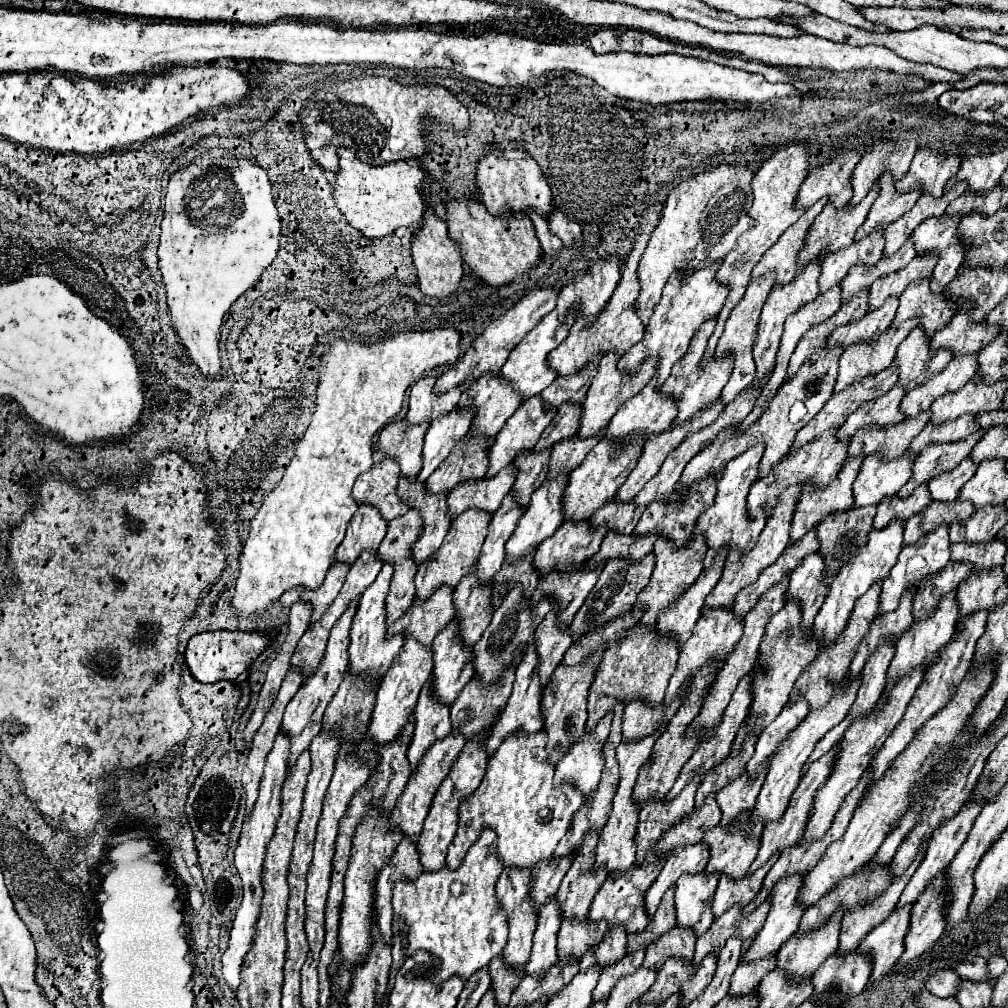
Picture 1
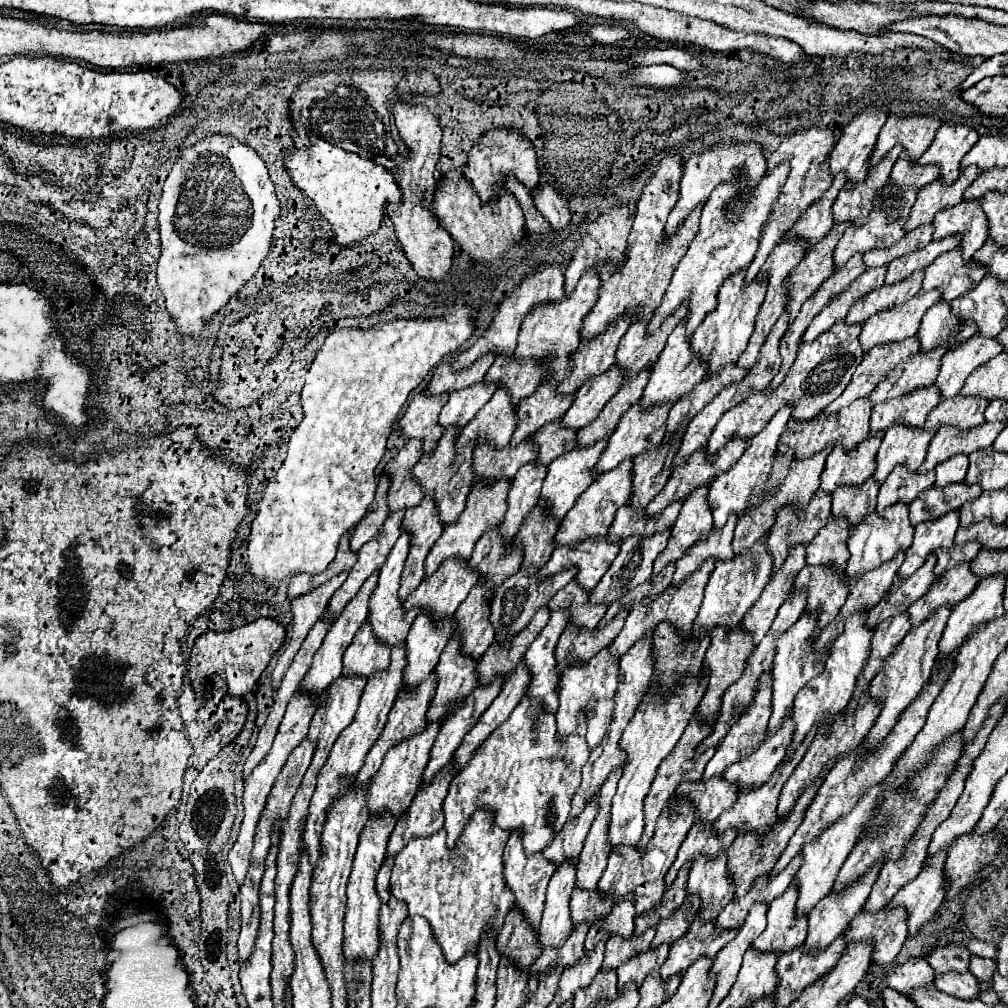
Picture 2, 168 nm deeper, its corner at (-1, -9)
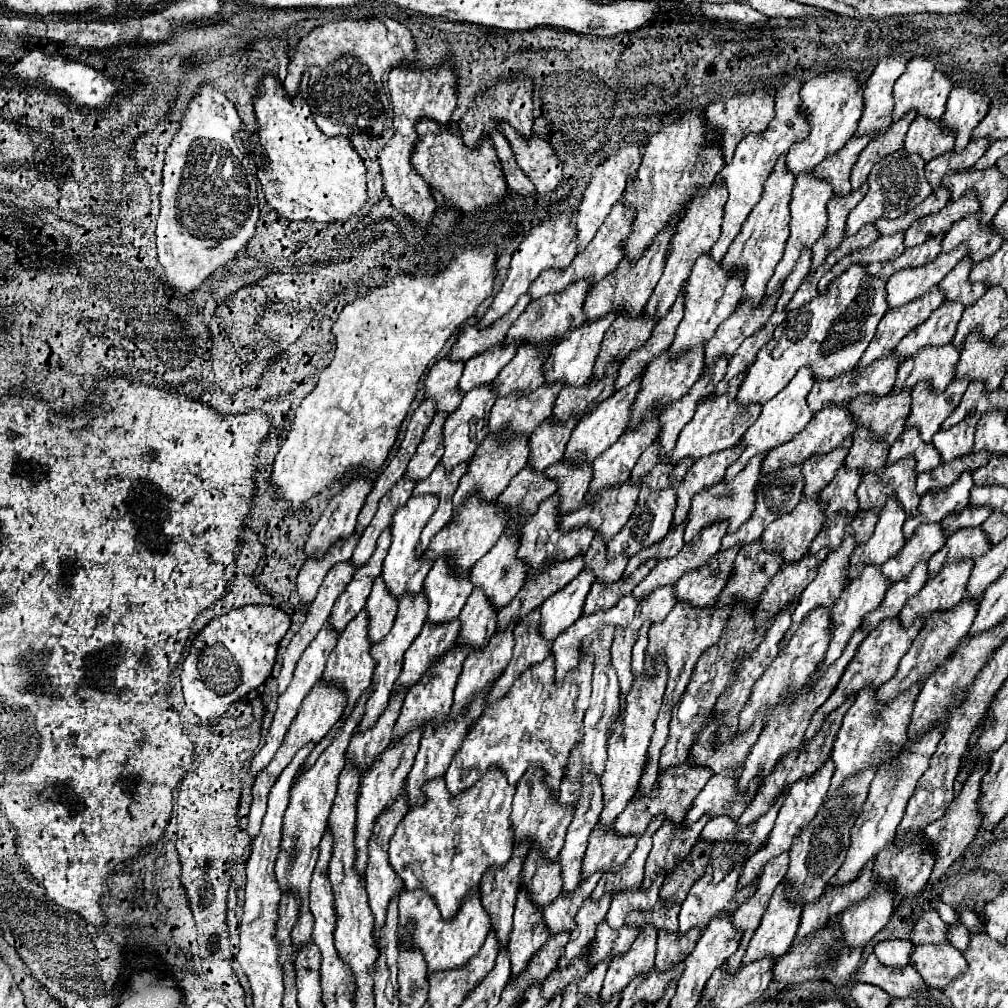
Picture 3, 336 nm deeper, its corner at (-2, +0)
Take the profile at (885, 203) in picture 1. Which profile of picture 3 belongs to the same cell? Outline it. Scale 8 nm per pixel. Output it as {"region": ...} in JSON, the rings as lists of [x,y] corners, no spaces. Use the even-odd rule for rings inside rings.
{"region":[[[915,117],[905,137],[905,151],[917,153],[925,161],[949,153],[955,147],[955,135],[941,129],[939,121],[929,121],[927,117]]]}

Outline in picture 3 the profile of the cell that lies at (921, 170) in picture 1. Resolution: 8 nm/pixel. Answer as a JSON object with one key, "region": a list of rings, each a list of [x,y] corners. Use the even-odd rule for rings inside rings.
{"region":[[[955,87],[947,99],[947,111],[941,117],[941,127],[955,133],[955,151],[961,153],[969,141],[971,131],[981,123],[989,111],[989,99],[971,87]]]}

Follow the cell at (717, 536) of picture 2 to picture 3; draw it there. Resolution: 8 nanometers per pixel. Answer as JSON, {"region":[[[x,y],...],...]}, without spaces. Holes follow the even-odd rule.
{"region":[[[763,455],[753,457],[747,463],[747,467],[733,481],[717,483],[715,487],[711,487],[711,489],[699,493],[697,497],[693,497],[693,505],[691,505],[691,511],[689,511],[689,521],[685,525],[685,543],[693,541],[693,537],[697,533],[701,533],[701,529],[705,529],[705,525],[715,525],[717,521],[727,521],[727,533],[735,533],[749,519],[749,515],[753,513],[755,485],[757,485],[759,471],[761,471],[761,459],[763,459]]]}

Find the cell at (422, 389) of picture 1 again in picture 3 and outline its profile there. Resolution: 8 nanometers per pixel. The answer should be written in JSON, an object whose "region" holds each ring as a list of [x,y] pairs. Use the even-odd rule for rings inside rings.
{"region":[[[523,295],[517,305],[505,315],[501,317],[501,321],[495,321],[491,327],[487,329],[477,329],[473,325],[465,325],[459,335],[457,341],[453,343],[451,351],[449,351],[449,361],[467,361],[471,357],[477,357],[489,349],[493,349],[495,345],[503,343],[505,333],[509,331],[509,327],[513,325],[513,321],[525,311],[525,307],[529,305],[529,295]]]}

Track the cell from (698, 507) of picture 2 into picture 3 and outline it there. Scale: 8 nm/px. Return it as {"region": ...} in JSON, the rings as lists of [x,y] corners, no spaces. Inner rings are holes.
{"region":[[[741,443],[723,453],[713,453],[709,457],[701,457],[693,463],[693,467],[687,471],[685,479],[681,481],[681,485],[677,489],[677,509],[675,509],[671,529],[677,529],[687,519],[693,497],[697,493],[717,485],[723,479],[727,467],[733,465],[733,461],[737,461],[739,455],[741,455]]]}

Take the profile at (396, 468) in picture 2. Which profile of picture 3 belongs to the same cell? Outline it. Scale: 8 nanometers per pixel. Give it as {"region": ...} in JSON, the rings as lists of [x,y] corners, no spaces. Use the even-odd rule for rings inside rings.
{"region":[[[435,413],[429,429],[425,431],[425,437],[421,439],[415,455],[411,457],[405,477],[411,477],[415,483],[427,479],[431,475],[431,471],[435,469],[435,465],[441,461],[443,455],[443,423],[445,423],[447,415],[445,413]]]}

